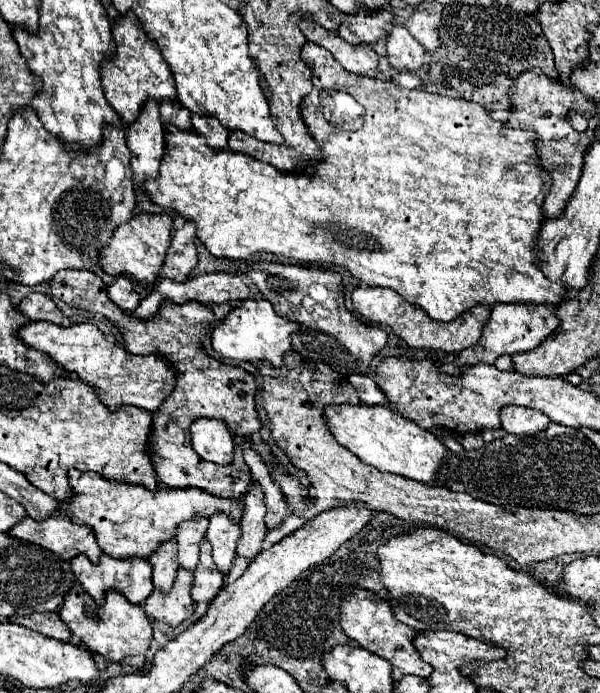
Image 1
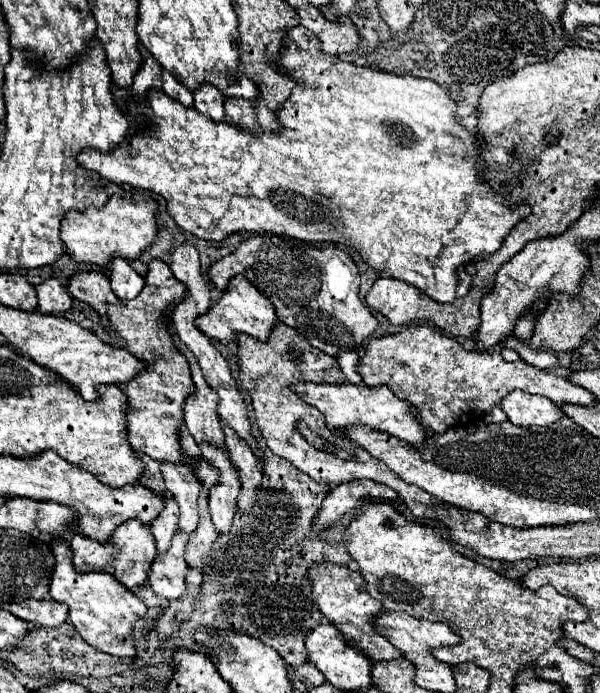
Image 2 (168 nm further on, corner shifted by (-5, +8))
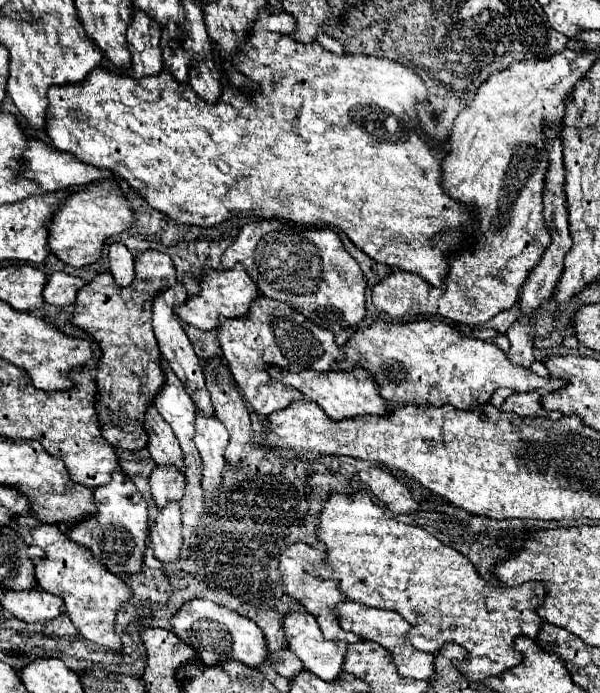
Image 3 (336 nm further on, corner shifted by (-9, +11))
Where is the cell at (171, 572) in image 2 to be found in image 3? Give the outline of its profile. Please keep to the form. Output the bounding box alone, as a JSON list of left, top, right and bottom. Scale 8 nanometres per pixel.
[151,503,181,563]

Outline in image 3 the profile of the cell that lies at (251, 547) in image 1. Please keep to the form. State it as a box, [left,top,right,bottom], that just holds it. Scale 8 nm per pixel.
[203,357,253,465]

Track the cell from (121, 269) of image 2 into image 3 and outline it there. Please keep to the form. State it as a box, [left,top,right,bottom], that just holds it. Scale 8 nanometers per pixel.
[109,241,135,287]

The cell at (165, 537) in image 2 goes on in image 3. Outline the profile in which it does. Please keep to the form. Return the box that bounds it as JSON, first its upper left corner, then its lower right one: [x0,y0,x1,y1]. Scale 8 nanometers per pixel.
[151,467,185,507]

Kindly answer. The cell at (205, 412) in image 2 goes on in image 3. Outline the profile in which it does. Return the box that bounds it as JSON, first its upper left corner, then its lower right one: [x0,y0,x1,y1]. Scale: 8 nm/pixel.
[153,281,213,415]

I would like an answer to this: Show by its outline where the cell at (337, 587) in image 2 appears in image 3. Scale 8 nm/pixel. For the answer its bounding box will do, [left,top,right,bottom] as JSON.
[278,543,359,643]

